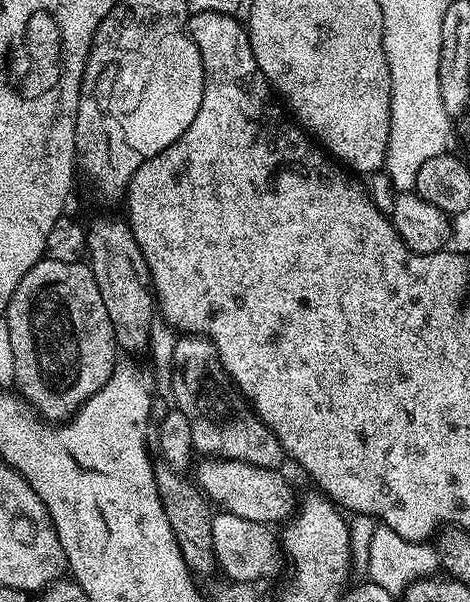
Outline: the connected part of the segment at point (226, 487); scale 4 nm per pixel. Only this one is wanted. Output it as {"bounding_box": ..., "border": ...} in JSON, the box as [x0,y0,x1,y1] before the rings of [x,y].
{"bounding_box":[194,457,298,525],"border":[[[204,457],[195,464],[194,482],[205,496],[220,511],[234,513],[234,517],[246,517],[246,521],[254,521],[265,525],[283,524],[295,512],[298,506],[298,495],[279,474],[279,470],[270,467],[259,467],[233,459],[214,459]]]}

